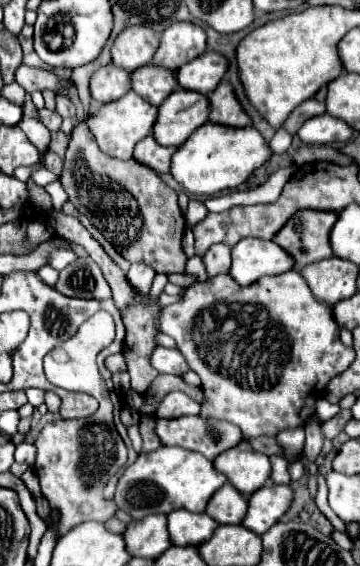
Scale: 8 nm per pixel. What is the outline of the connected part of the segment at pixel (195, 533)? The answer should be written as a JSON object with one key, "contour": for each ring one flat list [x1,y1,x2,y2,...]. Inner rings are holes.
{"contour":[[174,510,168,514,168,534,174,546,198,546,212,538,212,530,218,522,212,522,208,514,188,514,188,510]]}

